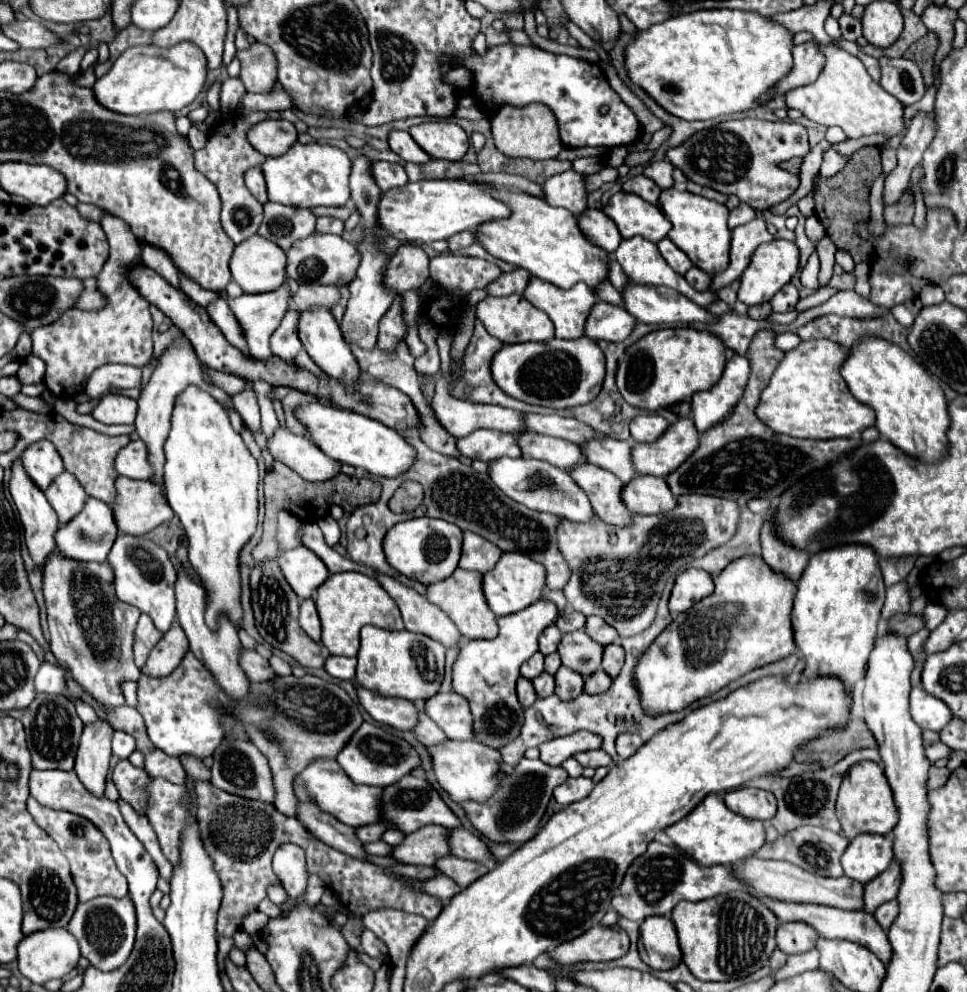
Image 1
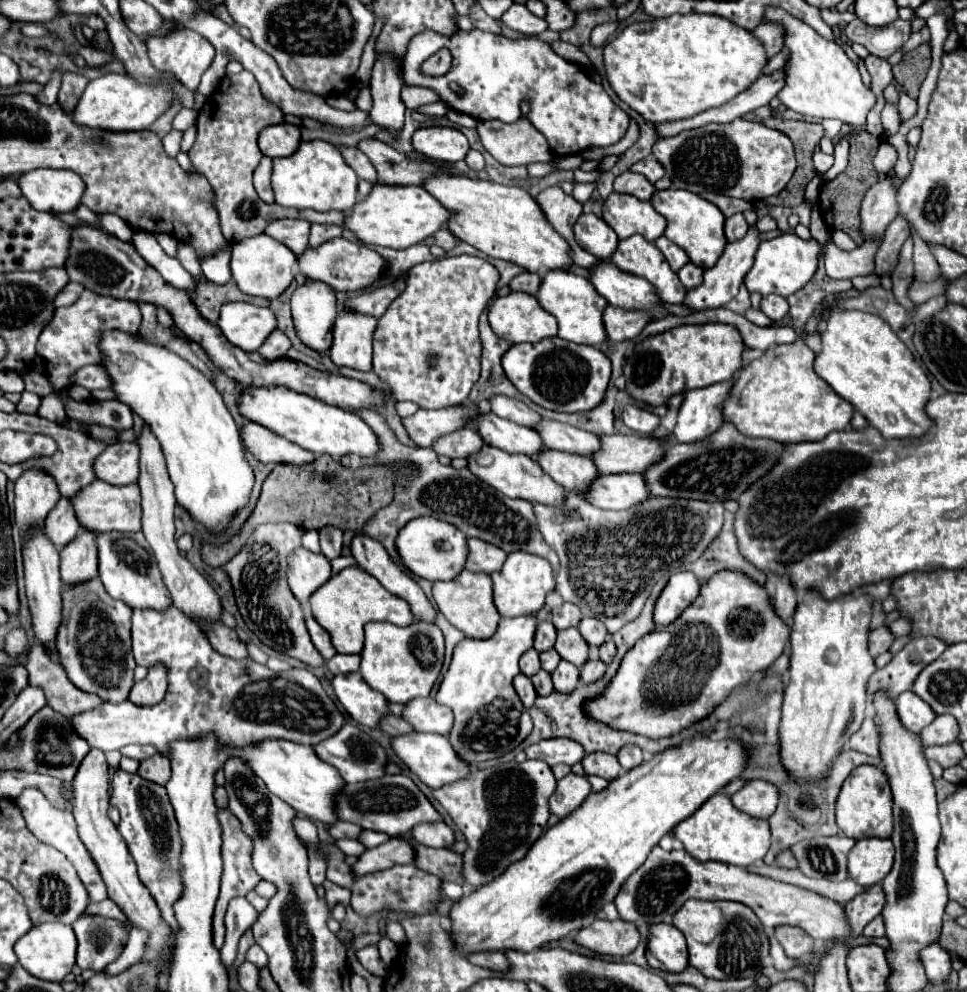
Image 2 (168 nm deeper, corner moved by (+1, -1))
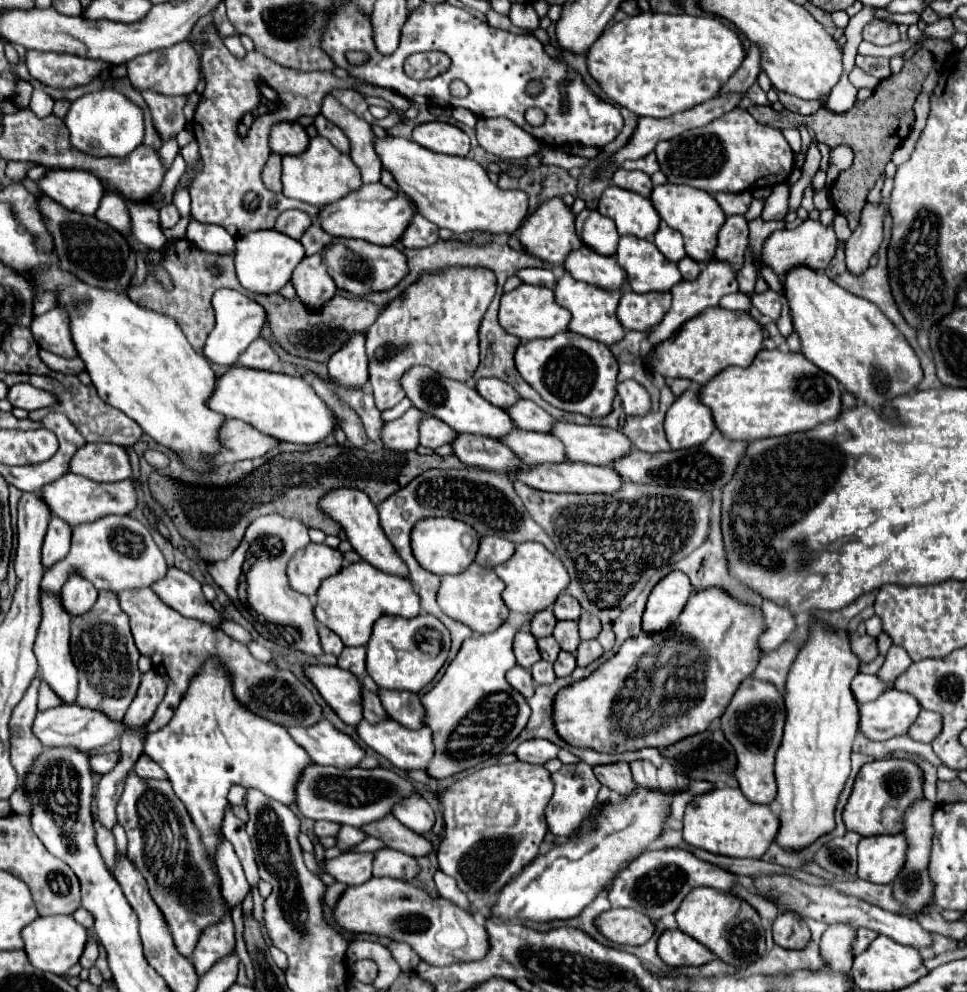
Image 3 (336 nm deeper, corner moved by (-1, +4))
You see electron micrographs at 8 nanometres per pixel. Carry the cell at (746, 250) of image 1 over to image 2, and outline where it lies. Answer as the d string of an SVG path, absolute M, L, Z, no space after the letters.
M749 229L749 233L741 241L729 243L725 247L721 259L713 267L705 269L705 281L699 287L687 291L687 295L683 299L683 305L687 305L691 309L691 313L697 313L697 311L707 311L707 309L717 309L717 307L723 307L725 303L729 303L737 295L739 285L743 283L743 277L753 267L753 255L755 255L755 251L759 247L759 241L772 239L781 234L782 232L779 229L770 232L759 232L757 229Z

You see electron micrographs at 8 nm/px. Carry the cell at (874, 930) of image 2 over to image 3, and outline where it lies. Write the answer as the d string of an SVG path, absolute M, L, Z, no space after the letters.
M859 928L859 930L857 930L857 938L855 938L855 942L853 942L853 954L857 956L859 952L863 952L863 950L871 944L871 940L875 940L877 936L879 936L879 934L873 932L873 930Z

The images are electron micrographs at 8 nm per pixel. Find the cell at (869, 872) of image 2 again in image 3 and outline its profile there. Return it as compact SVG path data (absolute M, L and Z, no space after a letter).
M903 834L865 836L857 848L857 876L873 884L889 884L905 862L905 850L907 842Z

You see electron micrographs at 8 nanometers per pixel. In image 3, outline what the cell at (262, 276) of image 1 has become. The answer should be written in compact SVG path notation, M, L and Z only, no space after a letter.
M257 230L237 240L235 250L235 270L241 286L249 292L257 294L273 294L279 292L289 280L295 266L303 260L305 250L301 242L277 232L277 230Z

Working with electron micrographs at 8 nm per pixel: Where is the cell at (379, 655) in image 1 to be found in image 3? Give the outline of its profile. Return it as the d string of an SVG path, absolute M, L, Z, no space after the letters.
M419 614L411 620L381 616L373 624L373 634L367 644L367 674L379 684L379 688L413 688L409 692L421 692L445 664L449 642L449 630L431 614Z

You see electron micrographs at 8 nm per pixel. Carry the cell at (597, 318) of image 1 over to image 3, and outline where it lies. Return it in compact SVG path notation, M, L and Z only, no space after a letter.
M623 292L617 318L625 330L651 330L671 308L671 292Z

